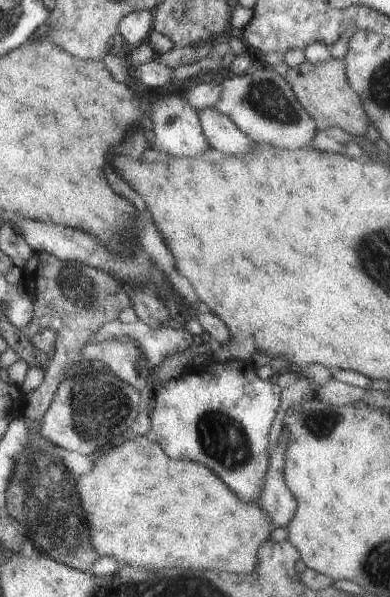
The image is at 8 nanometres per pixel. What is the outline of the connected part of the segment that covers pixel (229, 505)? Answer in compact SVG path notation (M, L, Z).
M135 436L119 446L115 446L113 450L106 448L103 455L96 458L93 470L81 478L76 478L75 490L79 492L79 500L81 500L81 510L85 514L85 522L87 522L88 537L91 538L91 548L100 556L113 556L117 558L119 564L127 562L125 565L141 566L147 570L157 570L157 568L197 568L197 570L225 570L225 572L235 572L235 574L249 574L255 566L257 566L257 550L263 542L269 541L269 534L274 530L269 522L269 516L259 508L256 502L245 502L239 500L209 468L205 468L203 464L195 464L195 462L181 462L181 460L171 460L167 458L161 448L155 442L145 440L145 436Z

